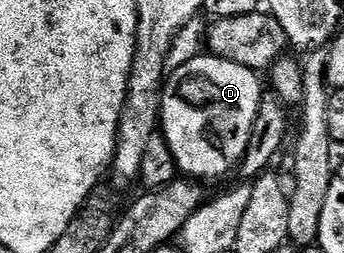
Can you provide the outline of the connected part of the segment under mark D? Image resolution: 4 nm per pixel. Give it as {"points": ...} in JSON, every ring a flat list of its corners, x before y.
{"points":[[214,56,194,58,189,60,189,64,170,71,163,87,163,99,159,109,161,133,178,169,188,179,223,178,234,166,236,169,242,163,265,93,265,86,259,83,259,78,256,71]]}

